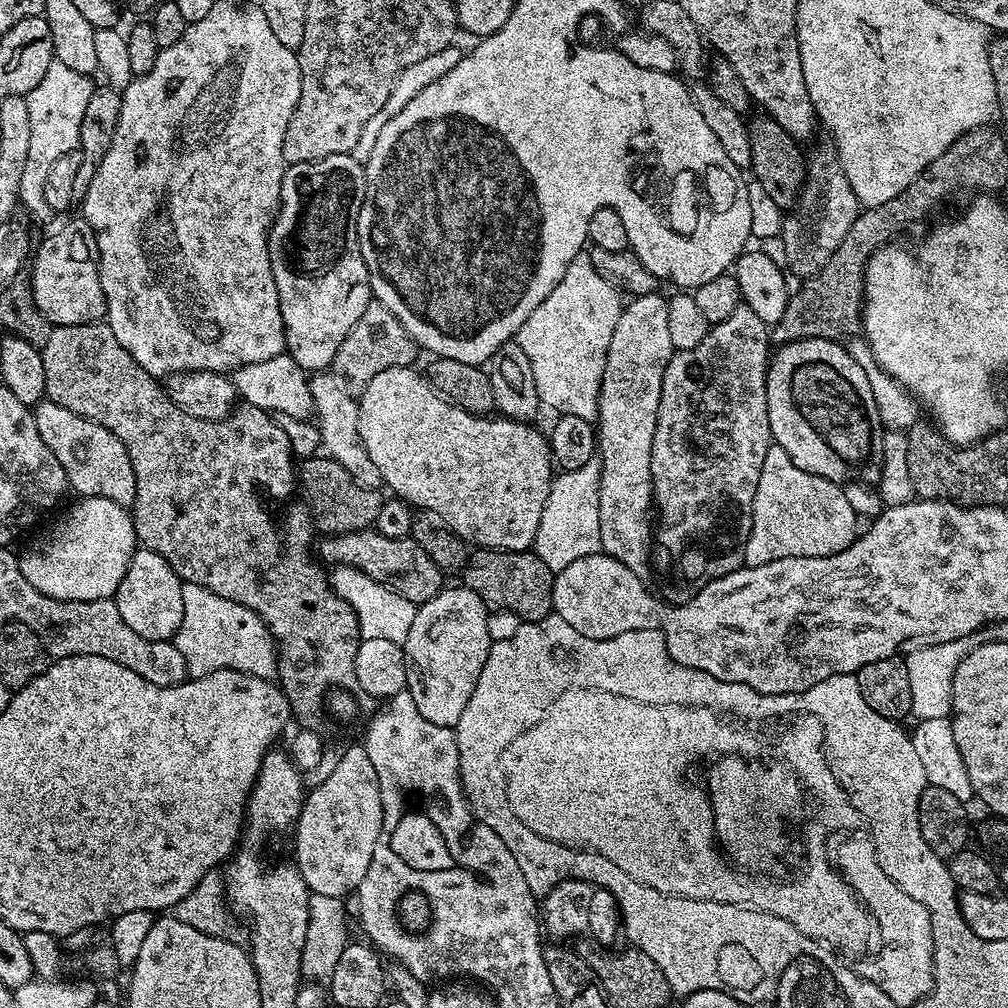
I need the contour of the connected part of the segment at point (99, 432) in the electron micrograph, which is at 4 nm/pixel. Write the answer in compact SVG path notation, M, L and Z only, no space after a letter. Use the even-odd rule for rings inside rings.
M47 398L32 408L32 417L42 442L46 442L50 454L58 458L73 493L76 491L81 497L110 498L110 502L132 505L136 497L134 466L130 466L126 446L118 442L109 428L90 422L90 418L82 418L82 414L74 414L74 410L66 410L66 406L58 406L58 402Z

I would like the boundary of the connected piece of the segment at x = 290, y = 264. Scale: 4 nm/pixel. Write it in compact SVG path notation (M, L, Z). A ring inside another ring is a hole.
M347 152L287 165L280 187L280 207L268 230L268 243L272 245L270 264L274 270L274 284L278 286L284 323L284 347L287 355L299 359L308 374L321 371L322 364L316 356L335 356L338 346L342 346L342 338L350 334L354 322L362 318L362 310L374 300L356 225L360 213L356 208L356 167L359 165Z

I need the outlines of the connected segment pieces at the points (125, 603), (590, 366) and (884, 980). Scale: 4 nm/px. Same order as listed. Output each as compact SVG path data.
M143 546L137 547L135 554L130 558L130 566L126 566L126 575L118 586L114 597L118 606L118 614L122 614L122 622L134 630L134 634L142 634L147 640L172 640L178 626L182 622L182 581L178 574L157 552Z
M581 254L566 266L566 274L546 294L538 310L522 322L514 340L530 358L534 386L545 409L553 408L553 413L574 414L591 422L597 419L600 383L614 326L622 311L620 298L617 287L594 268L590 256Z
M832 836L832 844L828 844L828 852L832 852L832 860L836 860L840 868L844 868L844 876L848 876L848 880L852 880L856 888L860 888L860 896L864 896L868 904L872 904L872 912L876 912L878 923L884 929L886 941L884 952L878 958L878 962L865 969L864 973L872 976L873 980L879 980L880 984L888 989L888 993L891 993L896 1000L903 1001L903 1004L914 1000L929 986L929 945L932 942L932 923L926 906L910 898L906 890L902 890L893 880L886 878L882 866L872 864L872 844L868 844L868 840L860 840L860 836Z

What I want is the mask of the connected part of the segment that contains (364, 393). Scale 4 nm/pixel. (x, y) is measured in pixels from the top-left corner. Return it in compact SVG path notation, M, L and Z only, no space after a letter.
M412 366L382 370L382 374L370 378L358 396L358 434L362 434L366 454L378 466L383 487L413 509L434 510L469 545L501 548L504 552L529 551L554 477L554 461L545 433L523 420L491 420L491 415L462 410L433 390L416 370Z

